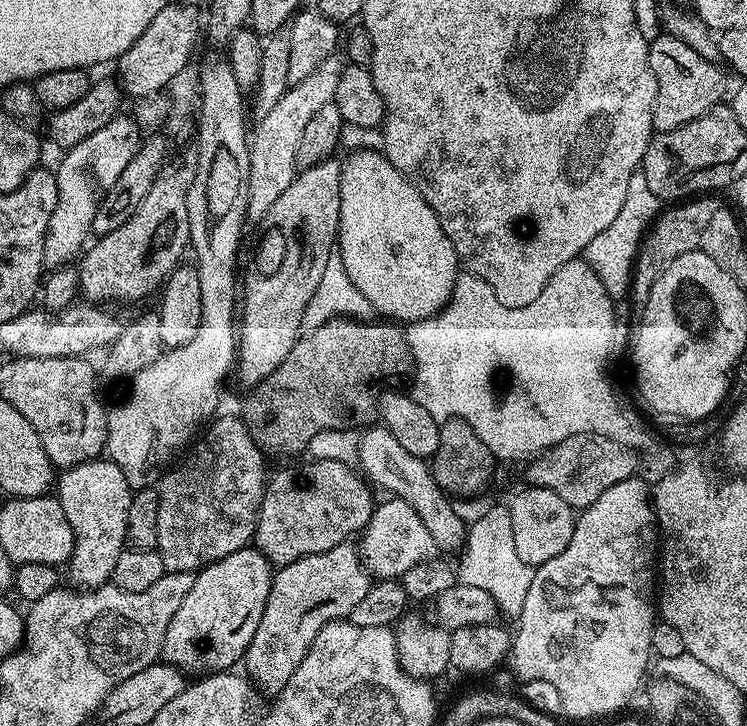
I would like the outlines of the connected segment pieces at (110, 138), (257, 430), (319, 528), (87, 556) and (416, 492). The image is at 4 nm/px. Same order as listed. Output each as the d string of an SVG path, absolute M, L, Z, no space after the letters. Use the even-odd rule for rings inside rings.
M121 114L106 122L102 130L90 134L90 138L82 138L82 142L61 155L64 157L61 158L60 165L55 165L54 168L58 202L54 205L54 214L50 214L50 226L46 230L45 269L53 270L71 265L85 251L89 243L88 236L90 237L94 226L94 214L98 214L102 198L110 190L110 186L118 182L122 170L126 170L126 165L130 163L130 158L134 158L141 143L140 125L131 115Z
M336 317L318 326L318 330L301 335L290 354L282 358L282 366L249 391L252 393L244 404L242 419L263 453L269 457L298 455L318 434L345 427L346 422L340 417L344 408L355 404L375 405L384 393L399 389L403 385L400 383L413 375L414 361L404 328L396 322L368 323L372 322L364 318Z
M315 458L309 461L301 468L284 468L267 481L254 546L273 566L298 562L298 558L349 543L363 532L376 508L369 481L355 471L352 473L347 463Z
M88 460L63 469L54 492L62 510L66 510L66 522L70 522L70 530L76 539L72 559L66 565L66 572L72 575L71 583L80 584L76 586L84 590L105 587L112 579L114 562L118 562L118 554L124 552L128 539L130 502L134 490L126 482L126 474L118 470L113 460Z
M383 426L372 428L368 433L359 437L359 471L377 489L385 488L385 493L391 494L395 499L405 500L414 510L418 510L418 516L426 525L426 530L430 530L430 536L441 549L448 552L463 549L466 535L466 520L456 513L453 501L447 492L441 488L440 483L432 476L431 467L425 461L414 458L414 454L409 454L402 445L398 443L398 438L390 434L390 430Z

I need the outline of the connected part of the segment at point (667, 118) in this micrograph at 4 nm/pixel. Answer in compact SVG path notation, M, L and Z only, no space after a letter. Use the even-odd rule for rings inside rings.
M662 34L651 41L648 46L648 65L656 79L656 97L652 111L652 127L656 132L669 132L686 126L686 122L694 122L694 118L702 118L711 108L717 107L724 96L724 76L720 73L721 65L705 60L701 55L686 46L678 38Z

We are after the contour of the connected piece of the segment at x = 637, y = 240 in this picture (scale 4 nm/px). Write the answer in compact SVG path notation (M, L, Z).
M643 170L630 174L630 187L626 190L622 210L614 217L614 222L610 222L610 226L606 226L602 234L594 237L590 241L590 246L586 246L586 250L582 253L583 259L587 260L594 274L598 274L602 286L606 286L606 294L610 294L614 302L629 299L632 290L632 273L636 266L641 243L661 208L662 201L654 194L654 190L650 190Z

